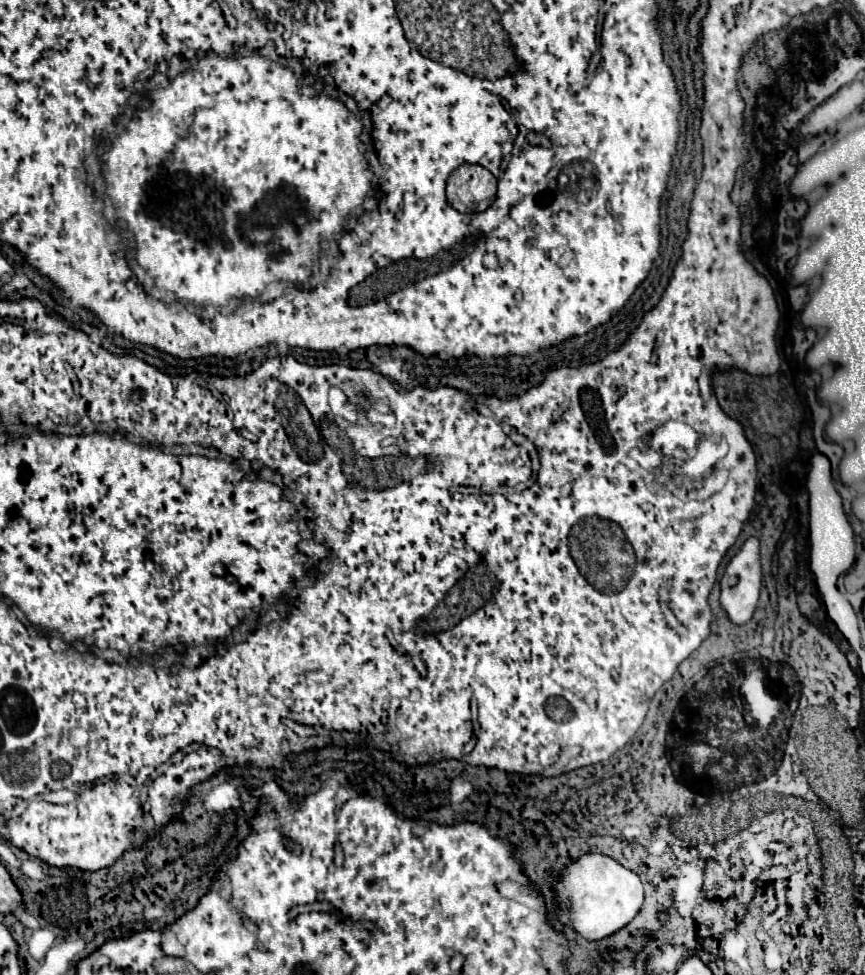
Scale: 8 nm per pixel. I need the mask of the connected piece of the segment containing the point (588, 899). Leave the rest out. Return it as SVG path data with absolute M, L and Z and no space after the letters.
M595 853L581 855L577 861L573 861L571 865L561 869L561 877L555 877L557 919L565 927L571 927L575 933L579 933L587 941L597 941L597 939L603 939L603 937L619 931L641 911L641 907L643 907L641 879L633 871L629 871L627 867L623 867L621 863L617 863L615 859L611 859L607 855L595 855Z

